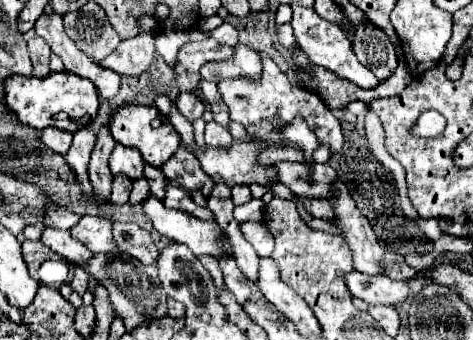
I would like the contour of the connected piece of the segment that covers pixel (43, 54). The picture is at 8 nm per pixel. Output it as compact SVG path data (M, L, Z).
M35 36L28 41L28 52L30 60L32 60L32 66L34 66L34 76L36 78L42 78L46 74L50 74L50 68L48 68L48 58L50 58L50 46L46 44L46 40L42 40L42 37Z

